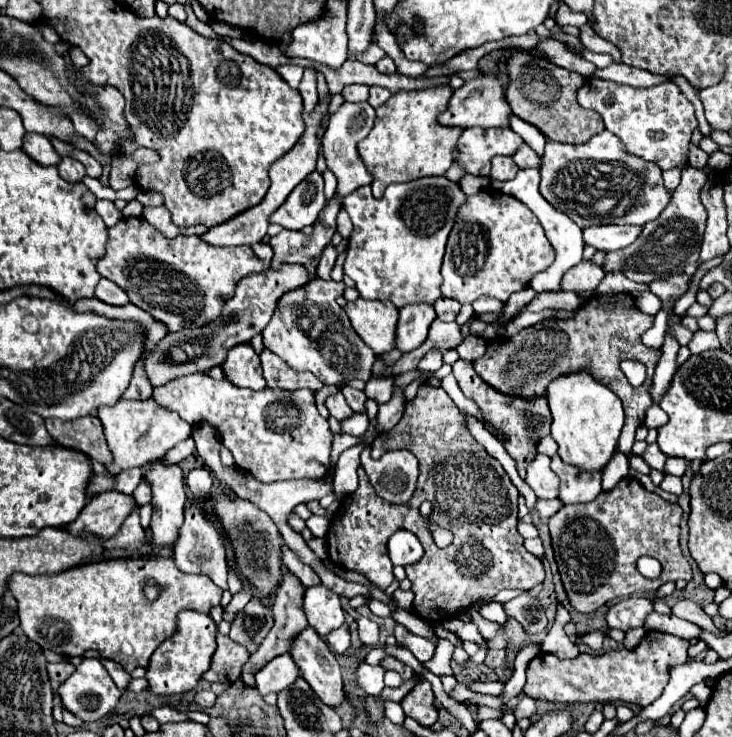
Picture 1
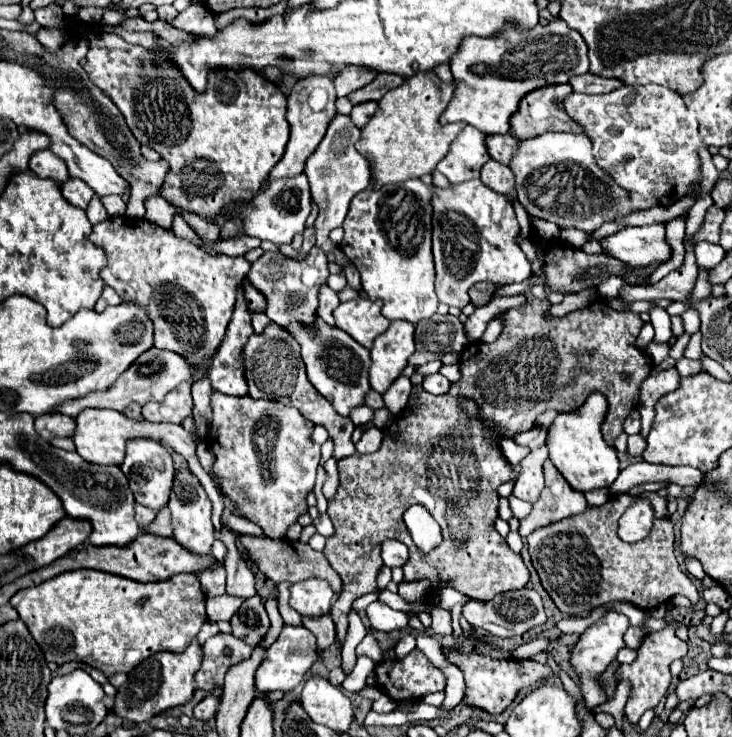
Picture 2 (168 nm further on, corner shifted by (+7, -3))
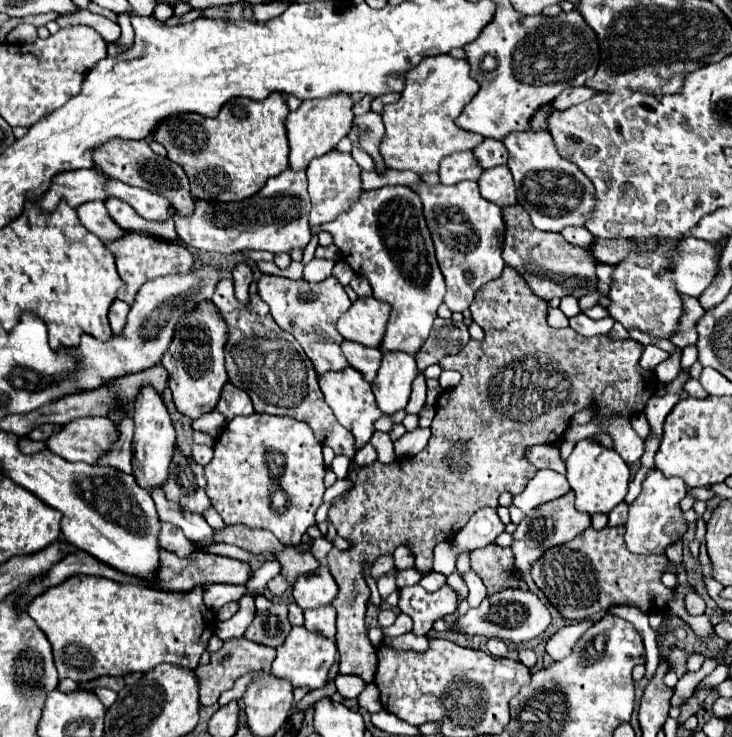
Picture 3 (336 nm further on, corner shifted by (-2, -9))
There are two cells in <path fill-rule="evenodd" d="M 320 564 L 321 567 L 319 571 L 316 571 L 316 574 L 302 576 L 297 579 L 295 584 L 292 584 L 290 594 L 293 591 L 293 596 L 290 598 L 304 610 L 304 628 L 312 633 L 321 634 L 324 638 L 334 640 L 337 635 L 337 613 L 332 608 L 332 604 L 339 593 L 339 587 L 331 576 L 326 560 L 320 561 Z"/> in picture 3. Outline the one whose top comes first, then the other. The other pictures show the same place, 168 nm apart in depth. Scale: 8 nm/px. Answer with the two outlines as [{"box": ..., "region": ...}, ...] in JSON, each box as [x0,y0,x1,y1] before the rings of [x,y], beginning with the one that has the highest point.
[{"box":[291,560,339,611],"region":[[[326,560],[320,561],[320,564],[321,567],[316,574],[302,576],[291,586],[291,600],[304,611],[332,606],[339,593],[339,587],[331,576]]]},{"box":[304,606,337,640],"region":[[[332,606],[304,611],[304,628],[324,638],[334,640],[337,635],[337,613]]]}]

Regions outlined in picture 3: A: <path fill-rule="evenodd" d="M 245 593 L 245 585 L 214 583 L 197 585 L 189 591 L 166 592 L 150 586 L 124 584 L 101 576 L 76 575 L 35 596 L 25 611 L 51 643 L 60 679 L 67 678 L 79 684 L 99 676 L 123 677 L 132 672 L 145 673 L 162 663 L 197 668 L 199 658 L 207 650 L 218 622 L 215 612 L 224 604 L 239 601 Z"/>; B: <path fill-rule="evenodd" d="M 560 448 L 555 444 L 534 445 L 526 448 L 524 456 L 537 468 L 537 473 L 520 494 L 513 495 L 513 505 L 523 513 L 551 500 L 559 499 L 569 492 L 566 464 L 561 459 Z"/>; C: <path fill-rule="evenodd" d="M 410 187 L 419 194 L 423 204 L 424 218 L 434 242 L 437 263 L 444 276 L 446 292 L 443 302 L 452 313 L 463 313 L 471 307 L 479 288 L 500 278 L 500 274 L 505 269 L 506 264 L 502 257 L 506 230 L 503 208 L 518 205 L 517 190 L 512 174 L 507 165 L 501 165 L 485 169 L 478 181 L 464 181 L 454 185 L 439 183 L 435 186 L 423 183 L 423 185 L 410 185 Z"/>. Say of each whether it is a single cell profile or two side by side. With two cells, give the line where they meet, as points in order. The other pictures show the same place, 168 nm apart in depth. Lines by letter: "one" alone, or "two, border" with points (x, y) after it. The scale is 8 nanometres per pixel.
A: two, border (203, 586), (203, 601), (214, 612)
B: two, border (537, 470), (550, 468), (565, 475)
C: two, border (478, 181), (479, 192), (502, 209)

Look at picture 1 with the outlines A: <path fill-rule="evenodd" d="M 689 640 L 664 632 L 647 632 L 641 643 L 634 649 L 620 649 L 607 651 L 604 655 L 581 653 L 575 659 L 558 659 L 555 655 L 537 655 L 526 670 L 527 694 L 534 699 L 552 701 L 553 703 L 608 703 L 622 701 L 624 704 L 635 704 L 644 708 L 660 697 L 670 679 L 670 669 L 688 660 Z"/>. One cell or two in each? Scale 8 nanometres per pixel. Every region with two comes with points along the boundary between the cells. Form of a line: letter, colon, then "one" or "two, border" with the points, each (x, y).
A: one

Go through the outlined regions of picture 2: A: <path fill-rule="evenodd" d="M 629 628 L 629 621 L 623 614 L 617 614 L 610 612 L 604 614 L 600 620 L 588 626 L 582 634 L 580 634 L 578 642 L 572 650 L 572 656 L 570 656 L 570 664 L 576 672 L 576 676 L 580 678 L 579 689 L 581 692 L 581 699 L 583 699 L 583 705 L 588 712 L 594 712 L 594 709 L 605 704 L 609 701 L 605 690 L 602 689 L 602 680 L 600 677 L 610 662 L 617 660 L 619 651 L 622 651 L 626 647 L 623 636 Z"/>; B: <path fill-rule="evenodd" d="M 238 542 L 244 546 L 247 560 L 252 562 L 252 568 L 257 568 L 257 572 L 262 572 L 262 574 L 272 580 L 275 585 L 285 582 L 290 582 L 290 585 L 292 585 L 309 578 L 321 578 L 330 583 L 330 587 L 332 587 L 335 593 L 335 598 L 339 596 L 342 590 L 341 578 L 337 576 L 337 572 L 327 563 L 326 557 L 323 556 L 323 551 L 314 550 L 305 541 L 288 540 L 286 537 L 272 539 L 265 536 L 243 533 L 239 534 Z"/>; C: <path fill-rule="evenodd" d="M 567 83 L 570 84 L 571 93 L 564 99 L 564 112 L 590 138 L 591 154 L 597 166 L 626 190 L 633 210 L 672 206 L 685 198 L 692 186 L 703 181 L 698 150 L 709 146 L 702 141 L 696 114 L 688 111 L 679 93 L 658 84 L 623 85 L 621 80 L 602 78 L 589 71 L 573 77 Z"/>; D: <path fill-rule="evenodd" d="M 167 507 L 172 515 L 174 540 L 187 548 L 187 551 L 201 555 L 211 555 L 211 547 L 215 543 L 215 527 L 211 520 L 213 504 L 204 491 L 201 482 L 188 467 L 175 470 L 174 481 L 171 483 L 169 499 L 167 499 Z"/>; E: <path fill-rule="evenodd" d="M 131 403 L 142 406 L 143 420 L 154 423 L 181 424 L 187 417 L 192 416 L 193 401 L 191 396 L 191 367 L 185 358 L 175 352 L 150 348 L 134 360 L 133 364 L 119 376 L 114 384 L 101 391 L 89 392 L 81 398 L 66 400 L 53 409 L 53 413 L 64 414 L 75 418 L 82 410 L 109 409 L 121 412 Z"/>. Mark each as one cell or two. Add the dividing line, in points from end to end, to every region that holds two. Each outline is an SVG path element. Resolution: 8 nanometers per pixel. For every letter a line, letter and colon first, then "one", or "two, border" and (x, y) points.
A: one
B: one
C: two, border (622, 85), (606, 93), (591, 94), (575, 91), (571, 93)
D: one
E: two, border (190, 381), (182, 381), (160, 401), (148, 402), (142, 406)

